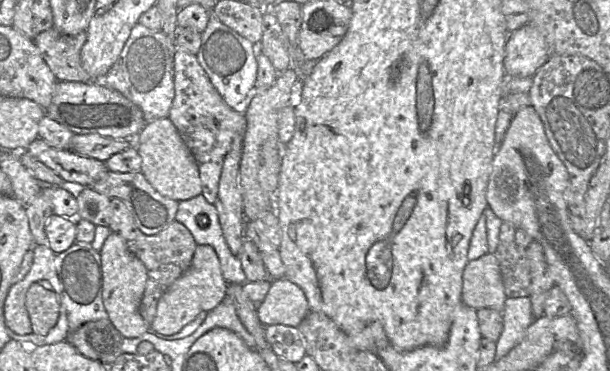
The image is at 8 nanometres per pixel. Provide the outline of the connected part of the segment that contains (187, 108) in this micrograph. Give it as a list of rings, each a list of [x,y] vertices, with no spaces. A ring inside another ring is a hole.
[[[176,46],[173,67],[175,96],[168,117],[195,158],[202,182],[202,194],[209,203],[214,204],[218,197],[224,158],[234,138],[245,135],[246,116],[226,104],[195,54]]]

